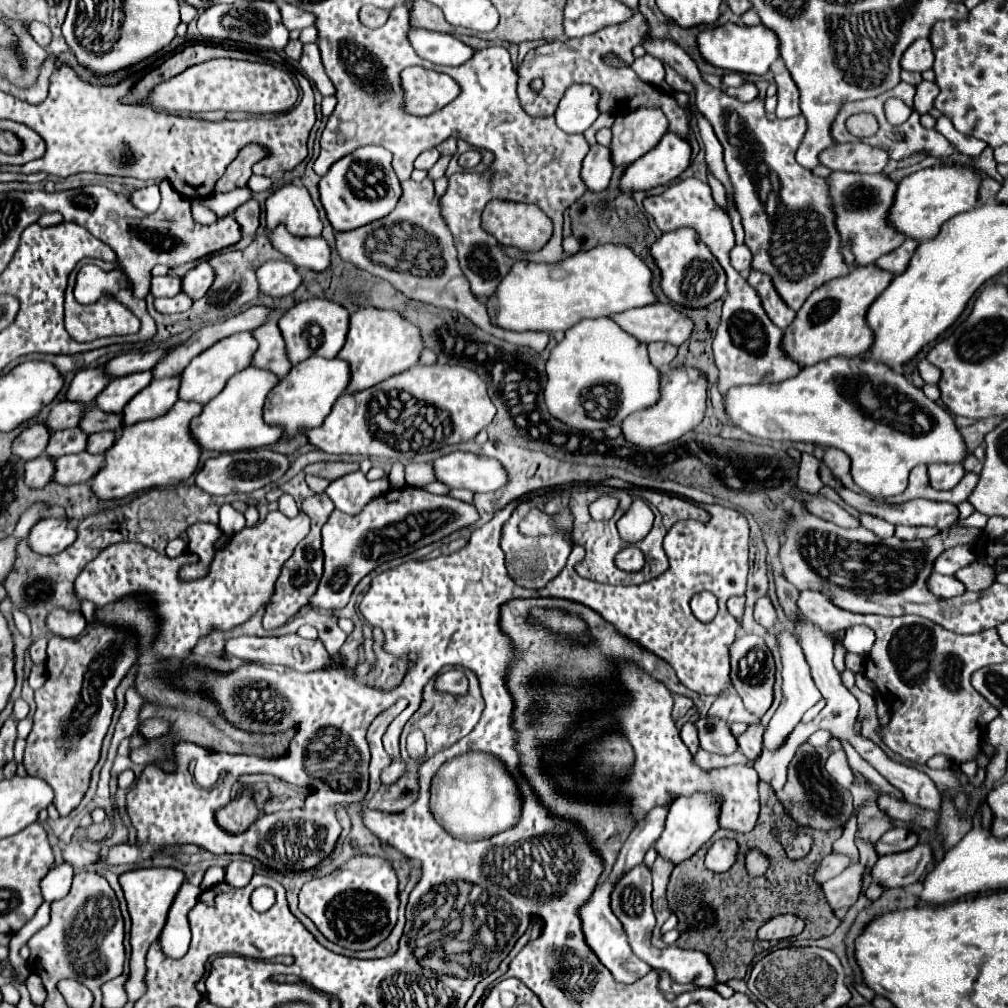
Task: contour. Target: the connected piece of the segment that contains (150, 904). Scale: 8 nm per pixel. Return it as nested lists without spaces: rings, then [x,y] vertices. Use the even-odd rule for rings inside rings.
[[[149,867],[149,869],[135,869],[119,875],[119,883],[123,887],[127,909],[131,915],[131,959],[129,959],[129,979],[125,983],[127,999],[137,1001],[145,995],[147,983],[145,983],[145,955],[149,945],[161,935],[161,929],[167,919],[167,911],[175,899],[175,893],[179,891],[179,885],[183,883],[185,875],[179,869],[173,867]]]

